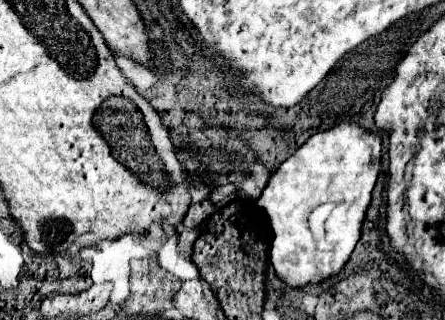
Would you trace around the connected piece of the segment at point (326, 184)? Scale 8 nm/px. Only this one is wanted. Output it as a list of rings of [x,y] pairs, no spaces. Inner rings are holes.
[[[356,119],[340,121],[326,131],[318,131],[312,135],[294,155],[290,155],[272,175],[262,191],[256,205],[266,213],[270,229],[272,229],[272,265],[280,279],[284,279],[290,287],[302,287],[308,283],[320,283],[322,279],[336,275],[344,263],[348,261],[354,245],[360,239],[360,227],[366,215],[366,209],[372,199],[372,189],[380,175],[380,159],[382,159],[382,137],[374,131],[364,131]],[[324,203],[336,205],[336,215],[344,215],[344,225],[336,225],[334,233],[326,227],[314,237],[308,227],[308,217],[314,209]]]

